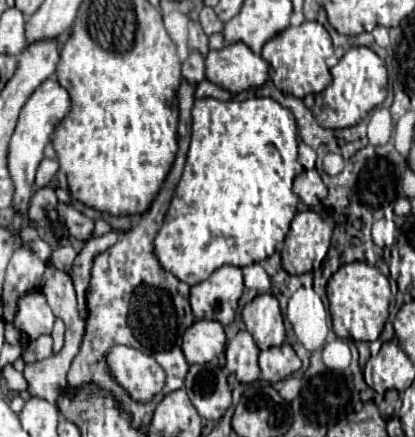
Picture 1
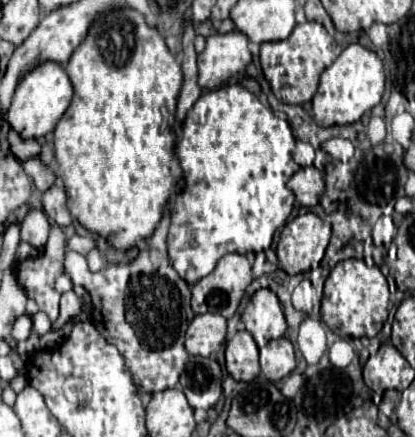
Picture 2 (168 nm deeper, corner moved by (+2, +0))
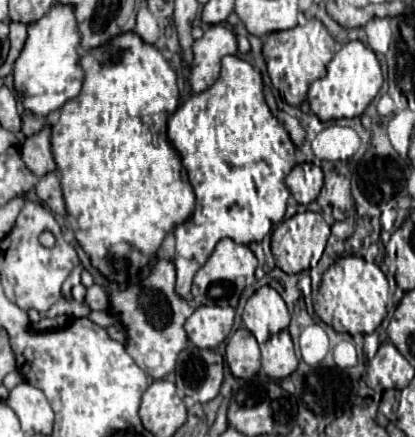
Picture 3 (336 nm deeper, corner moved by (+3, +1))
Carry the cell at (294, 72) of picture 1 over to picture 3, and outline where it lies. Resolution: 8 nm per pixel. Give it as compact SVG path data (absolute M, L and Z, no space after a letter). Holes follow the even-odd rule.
M310 18L304 26L270 34L264 42L262 54L264 54L274 88L290 106L300 106L308 96L310 84L326 74L326 66L332 60L334 50L336 50L336 42L328 34L326 26L320 20Z

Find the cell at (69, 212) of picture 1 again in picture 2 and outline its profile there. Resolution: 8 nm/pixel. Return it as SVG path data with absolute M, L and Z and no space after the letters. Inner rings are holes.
M59 185L49 187L49 189L43 193L43 199L41 199L41 201L43 201L45 215L49 217L51 223L61 225L61 227L73 223L73 217L71 217L71 213L67 211L67 205L65 205L65 203L67 203L67 195L65 195L63 187L59 187Z

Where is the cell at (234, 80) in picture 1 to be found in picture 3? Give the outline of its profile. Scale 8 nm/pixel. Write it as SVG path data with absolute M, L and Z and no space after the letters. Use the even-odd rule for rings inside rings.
M214 24L200 40L194 42L192 50L194 62L190 70L190 84L194 92L204 92L216 82L220 74L220 60L228 54L238 54L238 40L228 26Z

